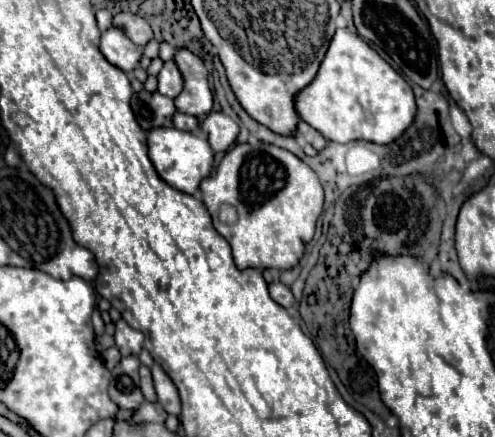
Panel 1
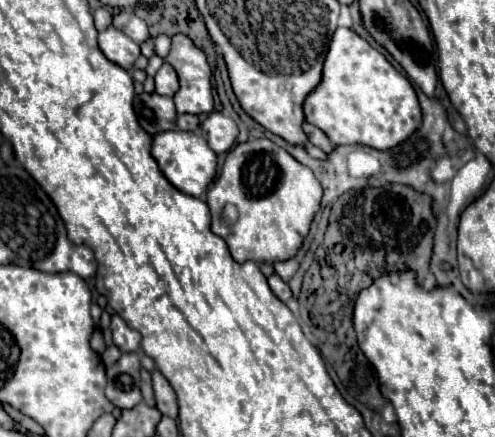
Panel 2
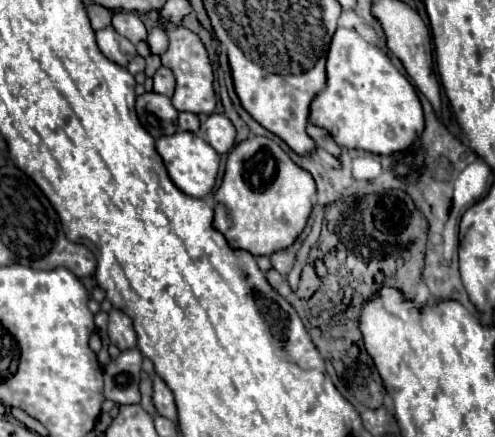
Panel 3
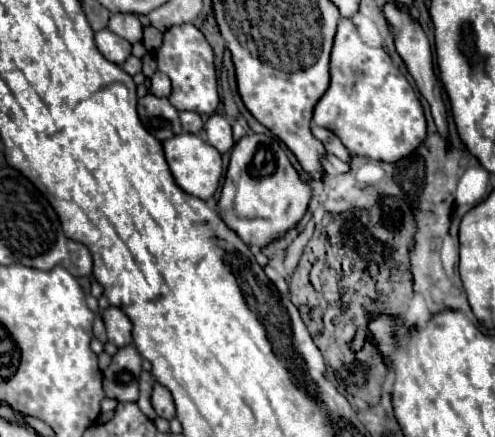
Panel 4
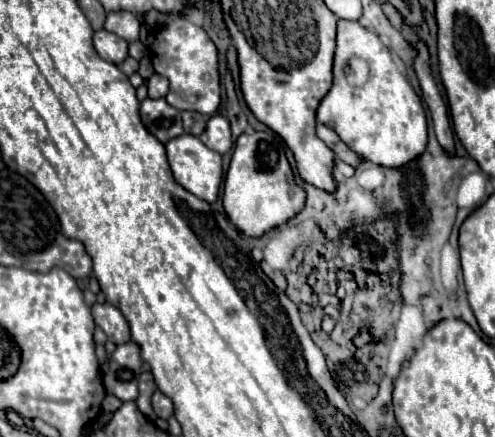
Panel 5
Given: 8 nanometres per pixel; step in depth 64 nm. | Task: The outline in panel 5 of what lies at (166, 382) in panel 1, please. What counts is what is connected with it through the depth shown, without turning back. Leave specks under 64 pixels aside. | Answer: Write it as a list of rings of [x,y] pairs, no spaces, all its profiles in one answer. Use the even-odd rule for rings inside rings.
[[[156,390],[152,396],[152,408],[158,418],[168,420],[172,416],[172,400],[168,400],[160,390]]]

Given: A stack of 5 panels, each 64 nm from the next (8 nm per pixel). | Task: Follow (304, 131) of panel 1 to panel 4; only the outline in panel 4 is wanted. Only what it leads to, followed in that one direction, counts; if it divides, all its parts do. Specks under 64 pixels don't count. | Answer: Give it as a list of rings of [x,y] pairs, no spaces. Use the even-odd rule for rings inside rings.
[[[312,126],[312,134],[326,146],[326,150],[328,150],[330,154],[338,156],[338,158],[344,160],[344,162],[350,162],[352,154],[346,150],[346,146],[340,142],[340,138],[338,138],[334,132],[330,132],[328,128],[322,128],[322,126]]]

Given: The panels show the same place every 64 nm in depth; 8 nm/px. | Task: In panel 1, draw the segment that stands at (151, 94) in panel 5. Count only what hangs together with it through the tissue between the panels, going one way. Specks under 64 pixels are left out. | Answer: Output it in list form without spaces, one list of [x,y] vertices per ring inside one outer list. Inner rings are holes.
[[[172,60],[164,62],[164,68],[158,74],[158,92],[170,98],[176,98],[182,92],[182,76]]]

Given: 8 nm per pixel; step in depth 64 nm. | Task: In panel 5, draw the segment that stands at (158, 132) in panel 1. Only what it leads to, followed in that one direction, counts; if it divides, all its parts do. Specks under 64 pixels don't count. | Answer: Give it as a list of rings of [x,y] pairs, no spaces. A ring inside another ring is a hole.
[[[182,134],[176,140],[170,140],[166,144],[166,152],[168,152],[170,170],[176,178],[176,182],[182,184],[194,196],[198,196],[210,204],[216,202],[220,182],[222,182],[222,156],[218,152],[212,152],[210,148],[206,148],[196,136],[188,136],[188,134]]]

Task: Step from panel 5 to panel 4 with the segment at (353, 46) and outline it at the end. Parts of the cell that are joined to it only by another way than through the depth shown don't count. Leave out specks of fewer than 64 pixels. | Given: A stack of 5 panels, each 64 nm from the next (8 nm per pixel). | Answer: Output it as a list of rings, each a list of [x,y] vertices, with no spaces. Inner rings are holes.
[[[342,18],[338,24],[338,32],[334,38],[334,48],[332,48],[332,60],[330,60],[330,88],[326,94],[318,100],[314,108],[314,124],[324,126],[332,130],[342,144],[358,156],[366,156],[378,162],[398,162],[412,154],[426,138],[426,118],[420,100],[416,98],[412,86],[404,78],[404,74],[392,64],[390,56],[386,54],[383,46],[379,46],[374,41],[374,37],[382,37],[380,33],[370,33],[369,36],[361,38],[358,28],[354,26],[352,20]]]

